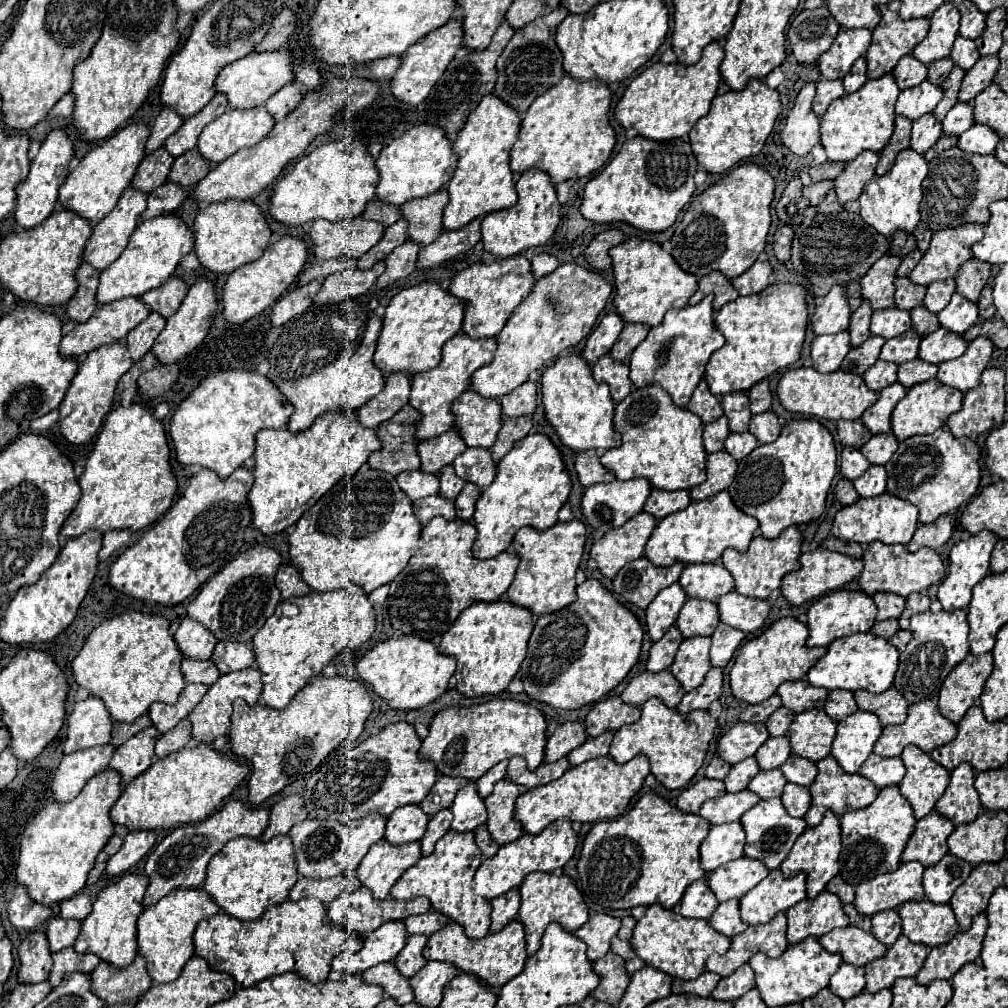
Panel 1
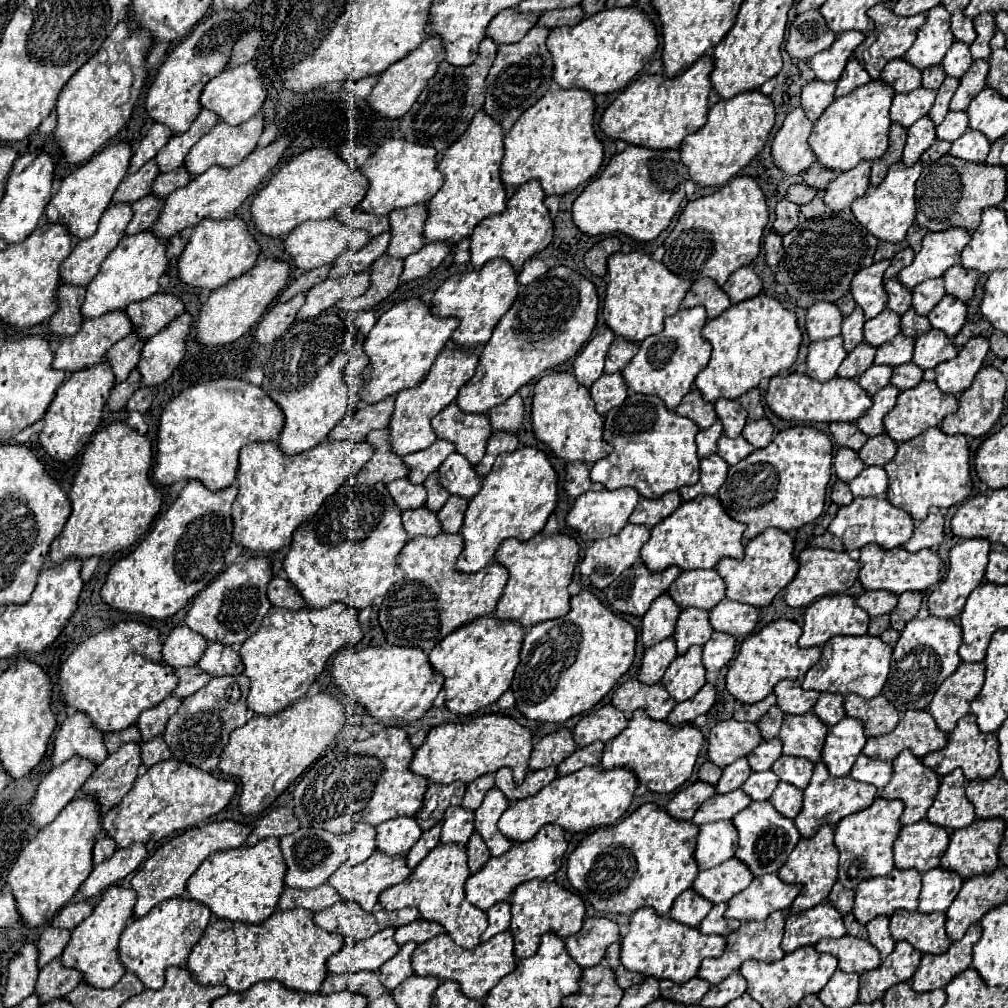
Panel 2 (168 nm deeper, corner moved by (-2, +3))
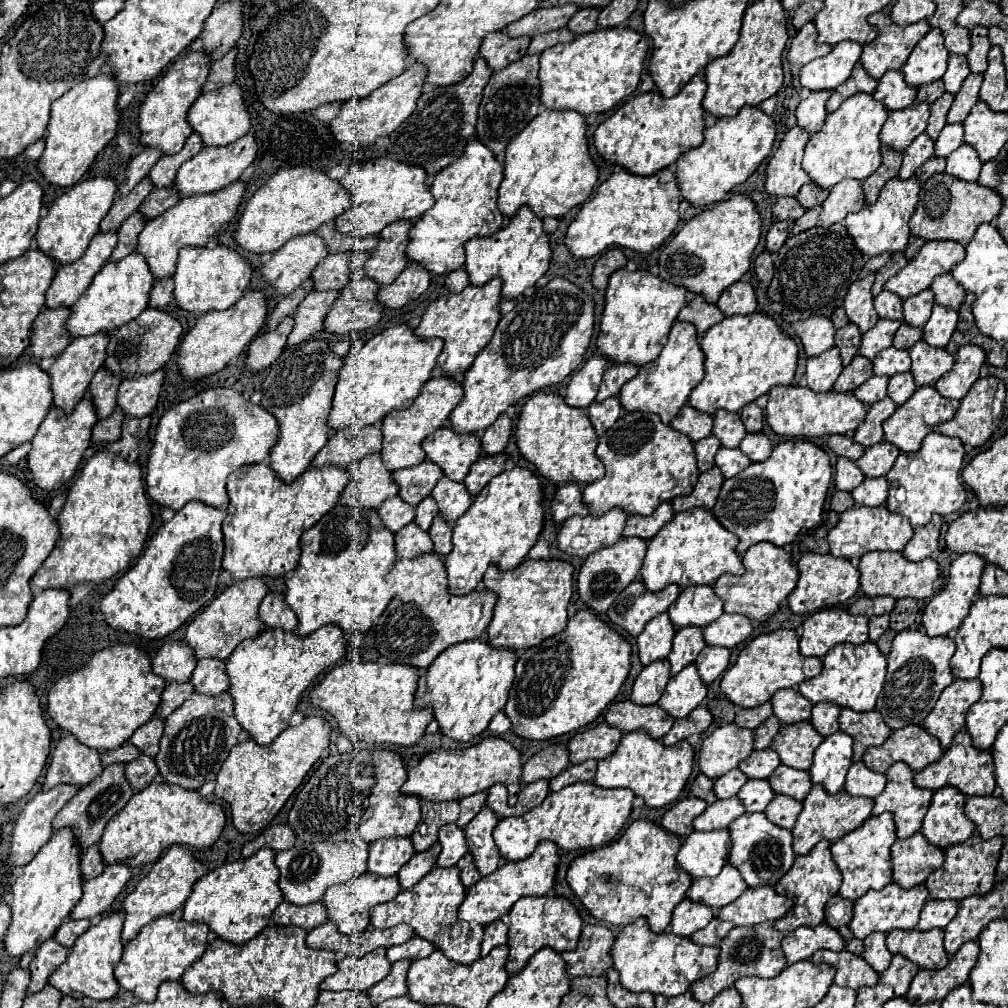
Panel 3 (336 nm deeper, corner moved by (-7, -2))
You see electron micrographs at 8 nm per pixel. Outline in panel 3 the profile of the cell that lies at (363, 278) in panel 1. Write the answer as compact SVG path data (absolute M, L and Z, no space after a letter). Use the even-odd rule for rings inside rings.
M329 290L329 292L311 292L297 308L293 314L295 326L293 332L287 338L287 346L295 346L311 336L315 336L319 330L323 330L323 320L325 312L333 306L333 300L339 296L339 290Z

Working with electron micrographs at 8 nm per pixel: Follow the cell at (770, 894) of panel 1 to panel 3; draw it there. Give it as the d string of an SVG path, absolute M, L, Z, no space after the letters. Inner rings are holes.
M773 886L747 888L735 902L727 904L719 910L719 920L729 920L735 926L753 926L765 920L779 920L793 908L793 900L787 896L779 896Z

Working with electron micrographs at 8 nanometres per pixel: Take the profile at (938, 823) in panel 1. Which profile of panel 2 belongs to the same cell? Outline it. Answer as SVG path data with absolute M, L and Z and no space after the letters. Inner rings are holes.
M926 819L916 825L904 825L894 841L896 869L916 869L926 873L940 865L946 847L948 831L944 831L944 827L932 827Z

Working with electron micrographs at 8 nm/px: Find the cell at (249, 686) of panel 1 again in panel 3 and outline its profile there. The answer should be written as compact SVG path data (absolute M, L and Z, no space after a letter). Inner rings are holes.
M229 692L217 696L193 694L181 708L177 708L177 712L165 720L161 750L155 756L163 780L183 788L199 790L207 780L215 780L231 748L239 742L241 732L243 728L233 716L233 696L229 696Z

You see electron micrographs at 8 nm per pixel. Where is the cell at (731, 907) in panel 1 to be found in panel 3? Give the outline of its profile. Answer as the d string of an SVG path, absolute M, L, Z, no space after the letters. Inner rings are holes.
M713 918L713 920L703 928L703 930L695 932L695 934L691 936L691 940L693 940L693 942L697 942L697 944L717 946L717 944L721 942L721 938L717 936L717 926L719 926L719 920L717 920L717 918Z

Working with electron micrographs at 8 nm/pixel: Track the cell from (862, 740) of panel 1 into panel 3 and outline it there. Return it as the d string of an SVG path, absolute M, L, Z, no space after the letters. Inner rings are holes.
M835 732L815 750L813 766L809 770L813 784L823 784L827 792L843 790L845 776L853 764L853 740L845 732Z

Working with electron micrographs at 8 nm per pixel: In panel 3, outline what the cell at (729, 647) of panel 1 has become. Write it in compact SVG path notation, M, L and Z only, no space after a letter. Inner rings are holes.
M707 646L699 656L697 656L697 668L699 676L705 684L711 684L717 676L721 676L731 660L729 648L721 646Z

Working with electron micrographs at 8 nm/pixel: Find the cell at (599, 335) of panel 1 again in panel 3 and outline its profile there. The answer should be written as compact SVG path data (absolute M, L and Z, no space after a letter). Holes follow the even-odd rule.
M595 354L591 360L587 360L583 364L583 368L571 378L571 382L567 386L565 402L569 406L587 408L597 396L597 388L599 388L599 382L601 382L601 376L603 376L607 364L609 364L609 360L603 354Z

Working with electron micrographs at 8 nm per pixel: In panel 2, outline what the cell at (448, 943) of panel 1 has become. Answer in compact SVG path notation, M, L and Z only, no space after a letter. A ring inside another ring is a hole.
M510 931L498 933L494 935L490 941L480 943L476 949L466 951L462 947L456 947L456 943L452 943L448 939L448 935L438 935L434 939L430 939L428 943L416 947L414 955L412 955L412 969L414 975L420 977L436 977L440 981L456 981L460 985L460 991L474 1001L482 1001L488 991L508 973L514 971L516 967L516 959L514 959L514 941Z

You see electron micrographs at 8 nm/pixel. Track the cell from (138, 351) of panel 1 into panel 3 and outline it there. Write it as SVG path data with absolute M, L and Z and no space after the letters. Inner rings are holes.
M99 368L97 374L93 376L91 386L89 386L89 394L95 400L95 408L97 408L99 418L107 418L115 410L119 384L121 384L121 378L113 376L107 368Z

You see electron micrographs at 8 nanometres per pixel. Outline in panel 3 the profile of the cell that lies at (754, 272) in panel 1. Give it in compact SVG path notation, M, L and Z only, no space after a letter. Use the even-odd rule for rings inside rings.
M735 282L731 284L721 298L717 300L717 306L725 316L735 316L735 314L753 314L757 310L757 294L755 288L749 282Z

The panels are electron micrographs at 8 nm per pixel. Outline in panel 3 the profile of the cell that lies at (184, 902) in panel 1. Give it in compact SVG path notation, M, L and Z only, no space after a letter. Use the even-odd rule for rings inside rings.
M159 916L151 924L145 924L141 932L125 944L123 958L115 966L115 978L123 990L133 992L143 1002L153 1002L157 988L165 980L179 980L187 966L203 956L207 946L209 928L201 922L185 922L183 918Z

